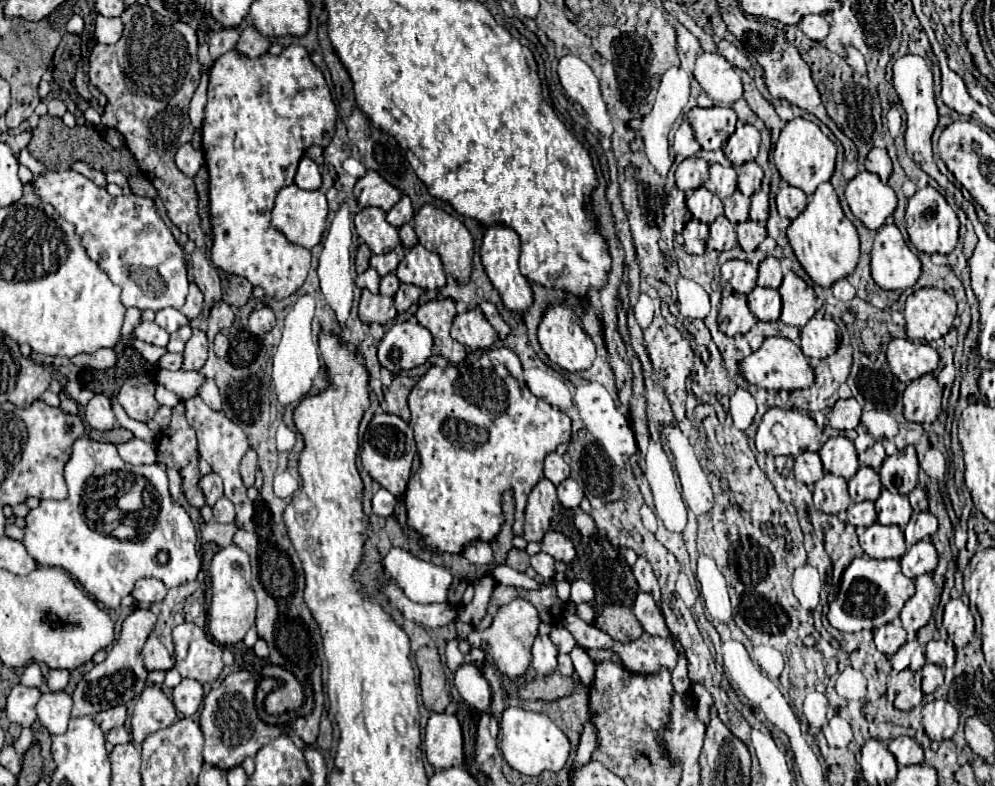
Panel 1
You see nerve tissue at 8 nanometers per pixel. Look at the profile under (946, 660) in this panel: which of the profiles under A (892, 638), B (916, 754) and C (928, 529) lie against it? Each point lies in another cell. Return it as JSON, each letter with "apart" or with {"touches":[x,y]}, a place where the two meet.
{"A":"apart","B":"apart","C":"apart"}

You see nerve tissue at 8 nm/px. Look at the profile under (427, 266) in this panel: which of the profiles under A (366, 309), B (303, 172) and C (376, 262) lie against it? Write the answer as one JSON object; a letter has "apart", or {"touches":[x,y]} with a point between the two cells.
{"A":"apart","B":"apart","C":{"touches":[400,260]}}

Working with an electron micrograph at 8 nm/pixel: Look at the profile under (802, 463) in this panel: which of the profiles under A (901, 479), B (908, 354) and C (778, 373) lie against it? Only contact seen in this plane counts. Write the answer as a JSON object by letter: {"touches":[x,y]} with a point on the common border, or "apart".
{"A":"apart","B":"apart","C":"apart"}

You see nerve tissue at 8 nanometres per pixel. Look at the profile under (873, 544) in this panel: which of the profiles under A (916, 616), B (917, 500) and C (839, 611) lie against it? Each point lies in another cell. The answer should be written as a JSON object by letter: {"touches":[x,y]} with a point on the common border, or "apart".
{"A":"apart","B":"apart","C":{"touches":[880,559]}}

